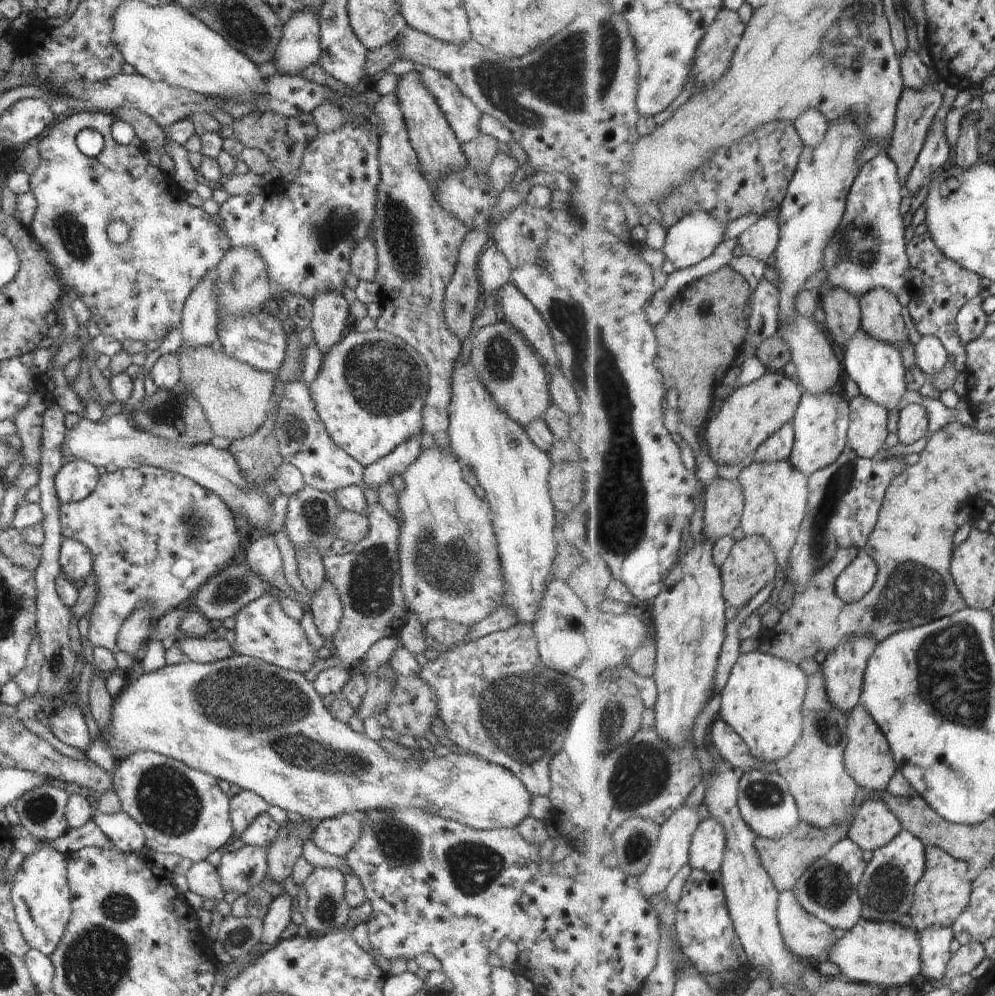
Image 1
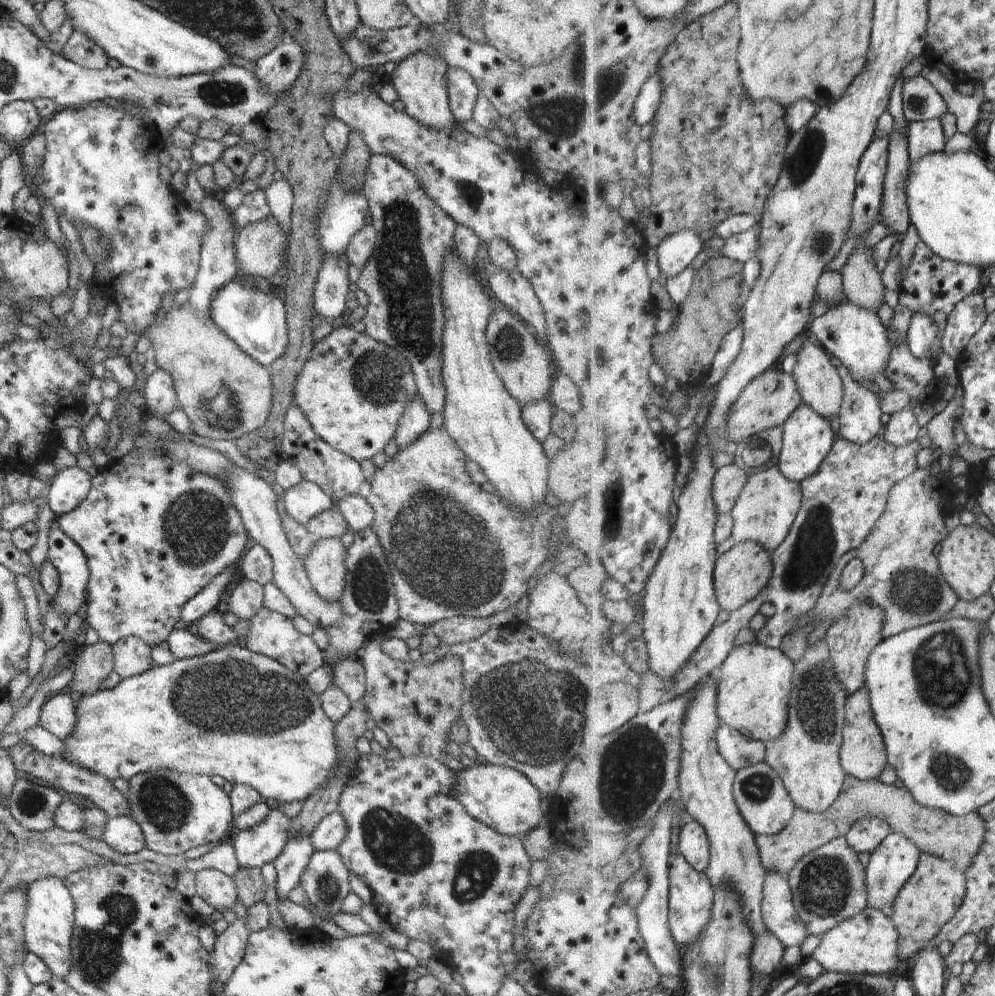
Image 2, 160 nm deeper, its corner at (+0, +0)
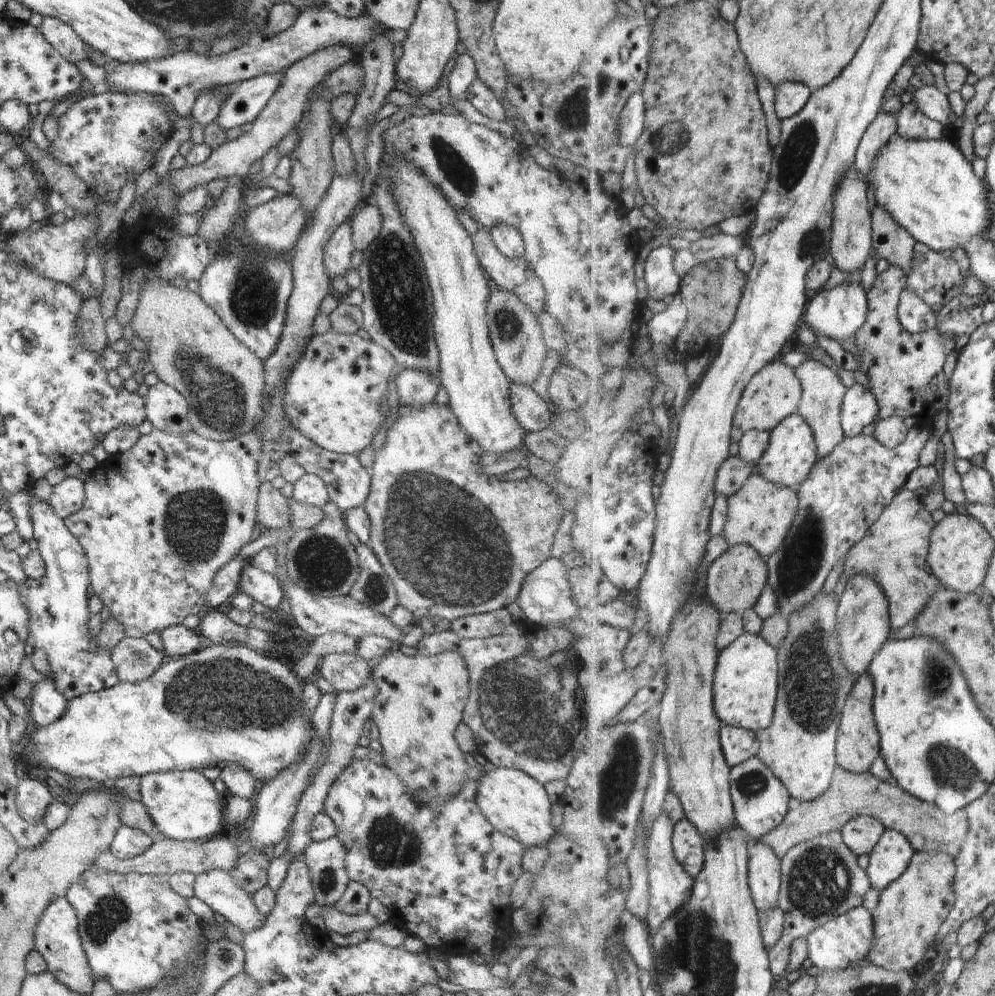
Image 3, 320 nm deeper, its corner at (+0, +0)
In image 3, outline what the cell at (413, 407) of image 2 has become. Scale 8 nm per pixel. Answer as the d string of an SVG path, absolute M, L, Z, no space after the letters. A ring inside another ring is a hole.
M402 369L395 379L399 404L407 407L421 407L434 403L441 387L441 373L431 375L420 369Z

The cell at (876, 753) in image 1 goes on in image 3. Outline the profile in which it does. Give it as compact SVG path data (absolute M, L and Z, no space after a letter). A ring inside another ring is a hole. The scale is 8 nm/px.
M870 670L856 680L853 694L847 700L845 714L839 728L837 742L838 762L844 768L855 773L865 773L871 770L874 761L882 755L882 735L877 716L875 715L876 680Z

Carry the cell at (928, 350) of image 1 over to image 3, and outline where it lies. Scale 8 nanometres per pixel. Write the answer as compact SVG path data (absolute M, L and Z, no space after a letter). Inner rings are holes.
M906 289L899 304L902 324L911 333L921 333L939 328L939 314L916 292Z

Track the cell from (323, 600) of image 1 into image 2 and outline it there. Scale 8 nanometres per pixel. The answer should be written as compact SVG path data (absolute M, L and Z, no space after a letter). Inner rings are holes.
M340 537L316 539L310 552L301 558L306 574L321 599L334 603L346 586L347 549Z

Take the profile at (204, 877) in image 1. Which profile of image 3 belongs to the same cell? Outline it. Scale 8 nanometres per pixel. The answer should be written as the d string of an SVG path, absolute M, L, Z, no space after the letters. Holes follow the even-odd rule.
M210 869L196 875L194 894L213 912L222 914L244 935L264 926L266 917L254 906L252 897L242 890L229 872Z

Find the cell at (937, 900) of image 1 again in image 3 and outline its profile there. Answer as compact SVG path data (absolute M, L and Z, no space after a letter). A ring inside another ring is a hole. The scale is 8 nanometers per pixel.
M917 853L909 870L886 887L876 907L876 930L873 947L866 962L894 972L914 972L926 958L930 946L938 946L939 934L957 903L957 861L950 853Z

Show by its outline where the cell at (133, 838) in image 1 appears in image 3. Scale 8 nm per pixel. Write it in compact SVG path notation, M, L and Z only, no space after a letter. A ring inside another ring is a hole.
M122 824L116 831L109 851L117 859L129 859L142 854L152 843L152 838L141 830Z

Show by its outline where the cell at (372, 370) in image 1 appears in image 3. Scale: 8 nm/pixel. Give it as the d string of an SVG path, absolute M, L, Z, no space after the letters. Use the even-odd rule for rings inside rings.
M328 331L323 335L314 334L313 338L307 344L307 348L300 360L291 370L290 376L287 378L287 383L283 388L283 411L286 413L287 419L291 422L294 429L298 429L305 437L308 437L314 444L320 448L326 449L333 453L344 453L345 455L354 455L366 446L370 445L373 436L376 434L380 424L385 423L384 417L381 414L380 407L383 403L387 403L386 389L388 388L388 380L391 380L394 374L397 374L404 369L395 360L394 357L379 344L374 341L368 341L360 337L360 335L343 335L342 333Z

